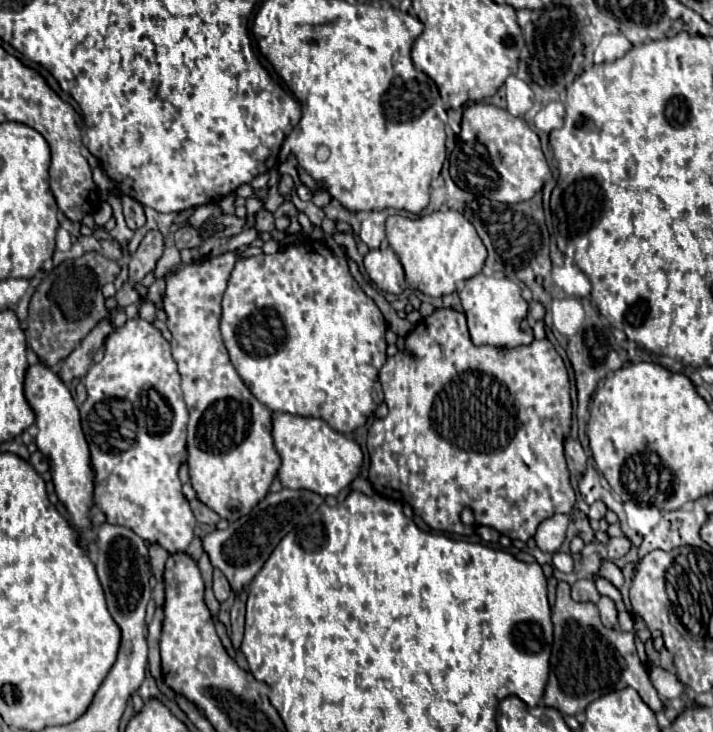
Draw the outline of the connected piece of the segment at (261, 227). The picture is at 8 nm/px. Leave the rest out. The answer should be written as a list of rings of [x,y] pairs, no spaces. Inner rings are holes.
[[[261,210],[261,212],[257,214],[257,218],[255,218],[255,226],[257,226],[259,232],[271,232],[271,230],[275,228],[275,226],[273,226],[273,214]]]

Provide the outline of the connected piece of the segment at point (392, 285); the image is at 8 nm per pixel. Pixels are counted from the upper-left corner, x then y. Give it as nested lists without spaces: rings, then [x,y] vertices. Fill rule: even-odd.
[[[391,248],[371,250],[365,256],[365,270],[375,286],[389,294],[401,294],[407,288],[405,270]]]

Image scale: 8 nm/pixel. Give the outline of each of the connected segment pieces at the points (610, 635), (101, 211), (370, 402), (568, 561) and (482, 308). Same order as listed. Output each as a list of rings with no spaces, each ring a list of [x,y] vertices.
[[[557,584],[557,602],[553,608],[555,642],[551,652],[551,674],[549,674],[549,706],[561,714],[579,714],[603,694],[631,686],[639,692],[643,702],[653,710],[665,708],[655,686],[651,684],[635,650],[635,632],[609,630],[601,624],[597,606],[591,602],[573,602],[569,596],[569,584]]]
[[[103,201],[94,215],[94,221],[97,226],[104,226],[105,223],[112,216],[113,216],[113,211],[111,206],[106,201]]]
[[[319,240],[291,244],[275,254],[239,258],[223,296],[221,336],[231,364],[251,394],[271,412],[321,418],[341,434],[363,426],[383,402],[381,384],[377,370],[371,368],[371,360],[373,354],[379,354],[385,362],[385,330],[383,314],[359,288],[347,260]]]
[[[556,552],[552,557],[552,565],[561,572],[570,573],[574,568],[574,560],[569,553]]]
[[[481,274],[469,278],[459,292],[467,326],[475,344],[493,344],[503,348],[515,348],[519,344],[529,344],[533,340],[531,332],[521,332],[519,322],[527,316],[527,302],[521,296],[517,282],[509,278],[485,278]]]

